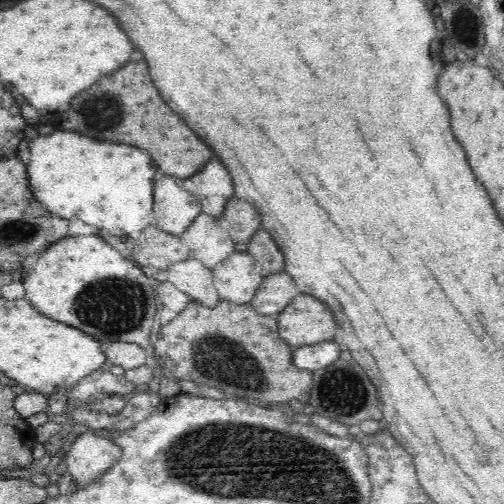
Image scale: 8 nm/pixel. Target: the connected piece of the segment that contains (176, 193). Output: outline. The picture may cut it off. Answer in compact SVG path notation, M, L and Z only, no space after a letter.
M156 174L153 220L161 231L181 237L201 213L200 201L174 176Z

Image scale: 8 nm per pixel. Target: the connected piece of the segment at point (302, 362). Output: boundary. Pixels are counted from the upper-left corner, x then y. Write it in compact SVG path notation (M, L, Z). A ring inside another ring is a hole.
M334 340L293 347L293 362L300 370L318 370L334 364L340 358L340 346Z

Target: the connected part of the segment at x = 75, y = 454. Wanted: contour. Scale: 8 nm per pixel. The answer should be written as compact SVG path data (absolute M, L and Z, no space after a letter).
M87 432L76 438L64 460L77 485L84 486L102 476L122 455L122 448L113 437L108 439Z

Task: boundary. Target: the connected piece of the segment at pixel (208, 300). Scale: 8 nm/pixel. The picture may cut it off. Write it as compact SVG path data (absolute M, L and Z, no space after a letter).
M192 256L168 267L167 280L182 292L189 294L192 301L208 308L214 308L220 301L212 271Z

